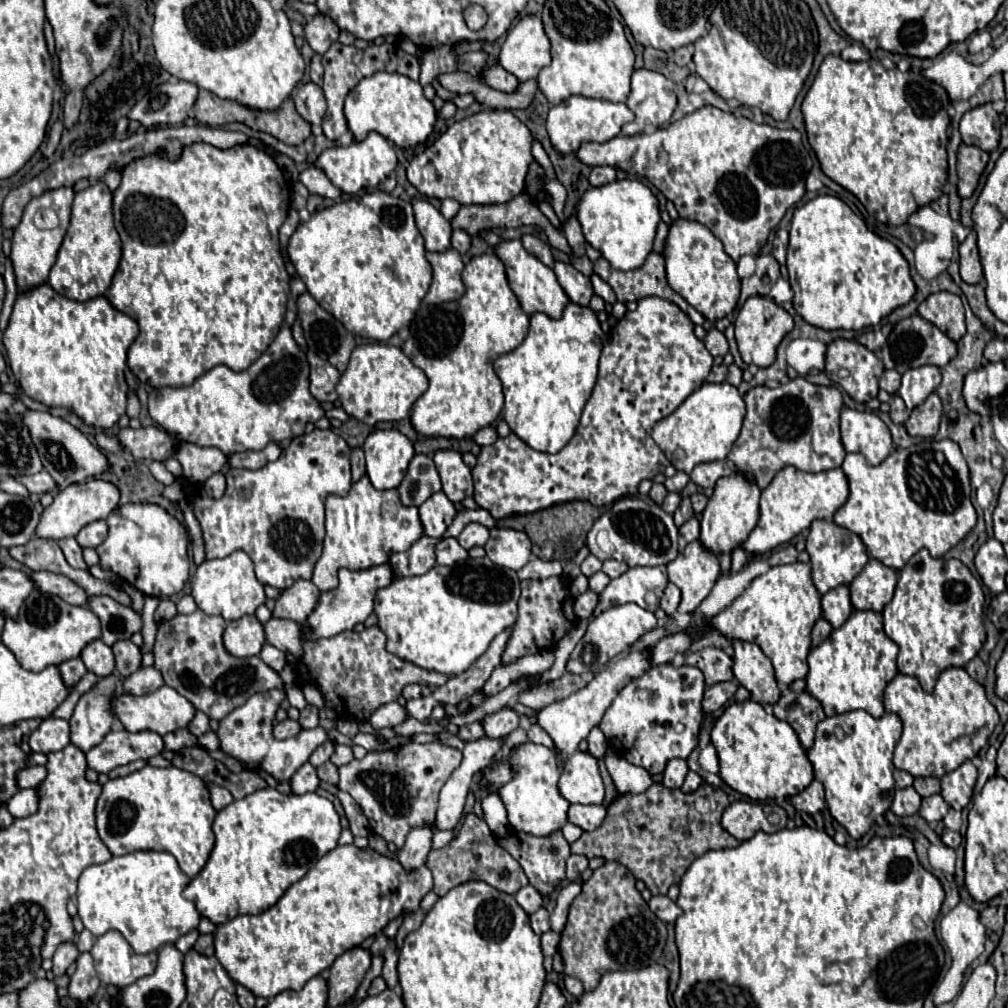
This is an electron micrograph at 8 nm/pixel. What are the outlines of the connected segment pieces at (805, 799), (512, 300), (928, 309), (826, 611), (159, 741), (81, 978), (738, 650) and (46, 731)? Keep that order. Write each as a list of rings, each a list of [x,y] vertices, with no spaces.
[[[813,780],[803,792],[793,796],[793,806],[799,812],[807,812],[807,814],[817,814],[825,808],[825,792],[819,780]]]
[[[493,252],[473,256],[463,270],[465,294],[459,298],[459,310],[431,310],[431,306],[421,306],[411,322],[411,336],[403,344],[403,352],[419,366],[429,378],[427,392],[413,404],[411,422],[413,428],[425,436],[445,436],[445,438],[465,438],[473,436],[477,430],[495,422],[503,408],[501,380],[493,370],[493,360],[501,354],[517,348],[529,330],[529,316],[519,306],[515,294],[509,288],[505,264]]]
[[[953,292],[931,294],[917,310],[917,314],[935,324],[949,338],[959,342],[965,334],[965,310],[963,302]]]
[[[837,586],[837,588],[829,590],[827,594],[823,594],[821,610],[823,610],[823,618],[833,628],[841,626],[849,618],[849,614],[853,612],[853,604],[849,600],[849,588],[847,586]]]
[[[109,732],[101,744],[87,752],[87,766],[97,772],[111,772],[133,760],[149,760],[163,752],[163,738],[157,732]]]
[[[87,952],[79,954],[77,970],[69,982],[69,996],[79,1002],[89,1002],[97,994],[97,988],[99,988],[99,978],[95,974],[91,954]]]
[[[733,642],[733,674],[735,680],[745,686],[753,698],[761,698],[765,704],[773,704],[779,698],[779,688],[773,676],[773,664],[753,642]]]
[[[47,718],[29,736],[33,752],[57,752],[69,744],[69,722],[63,718]]]

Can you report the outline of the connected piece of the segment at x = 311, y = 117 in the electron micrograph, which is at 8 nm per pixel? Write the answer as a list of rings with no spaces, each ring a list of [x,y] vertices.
[[[307,82],[305,86],[297,88],[293,94],[293,102],[303,120],[307,120],[311,126],[321,126],[327,104],[325,104],[323,90],[317,84]]]

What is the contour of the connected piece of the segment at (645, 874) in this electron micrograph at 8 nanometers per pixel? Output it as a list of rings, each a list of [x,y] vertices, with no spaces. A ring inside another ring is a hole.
[[[653,784],[643,794],[621,794],[607,808],[605,822],[571,844],[573,854],[621,862],[637,880],[643,880],[653,896],[667,894],[671,884],[679,884],[689,864],[715,848],[735,848],[735,838],[721,826],[721,814],[729,806],[727,794],[711,784],[701,784],[693,794]],[[711,796],[717,802],[713,812],[701,814],[695,808],[697,798]]]

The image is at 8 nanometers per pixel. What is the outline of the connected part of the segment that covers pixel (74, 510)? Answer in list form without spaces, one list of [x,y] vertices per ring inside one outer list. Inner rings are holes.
[[[89,480],[85,484],[71,484],[67,488],[63,488],[51,506],[47,506],[41,512],[39,524],[35,528],[35,536],[37,538],[45,538],[45,540],[63,540],[69,536],[75,536],[85,524],[95,522],[95,520],[105,520],[117,506],[119,500],[119,490],[117,486],[103,482],[103,480]]]

